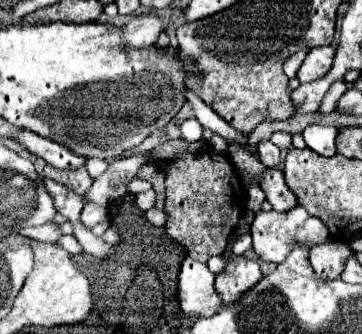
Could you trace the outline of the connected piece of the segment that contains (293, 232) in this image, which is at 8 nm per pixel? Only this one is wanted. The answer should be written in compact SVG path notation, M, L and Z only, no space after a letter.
M296 206L288 212L270 210L270 212L256 214L250 234L254 238L254 252L258 254L258 258L262 258L266 262L274 262L274 264L284 262L296 244L314 246L314 244L324 244L330 240L330 234L328 234L328 228L324 226L324 222L320 218L310 216L302 206Z

